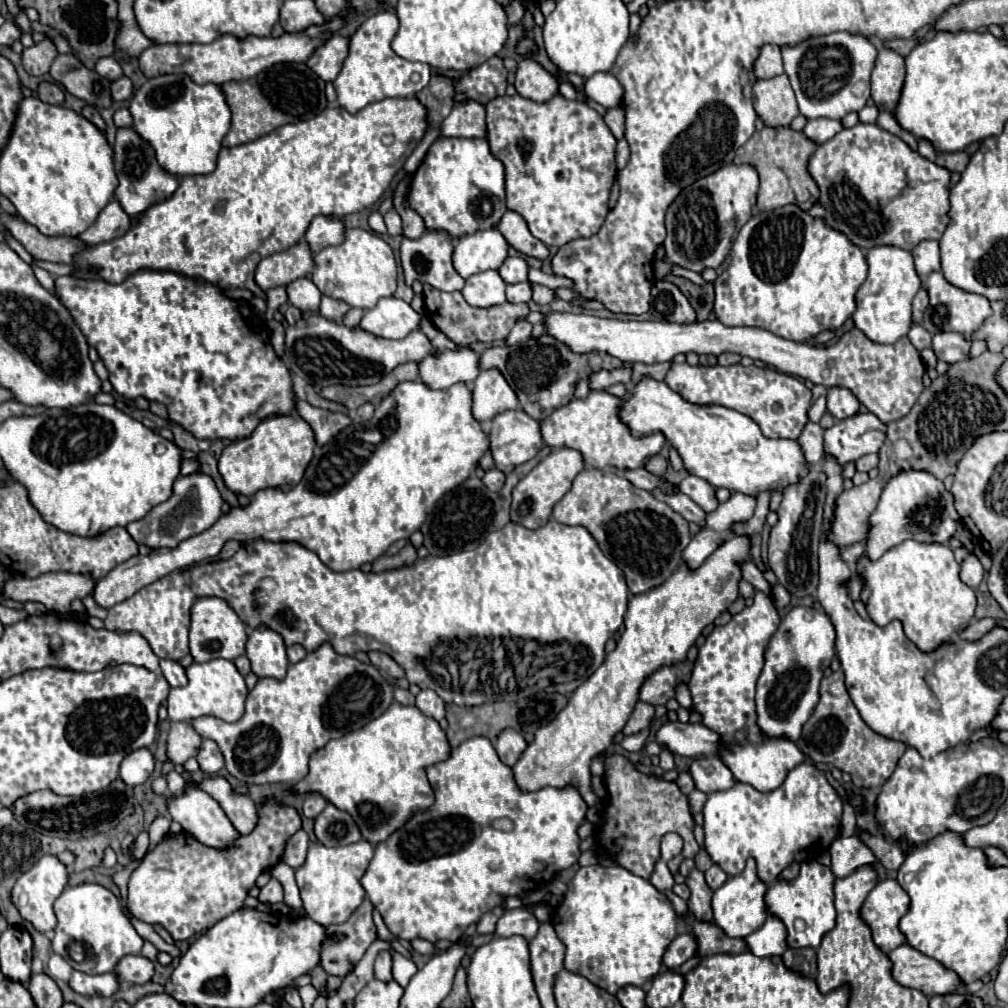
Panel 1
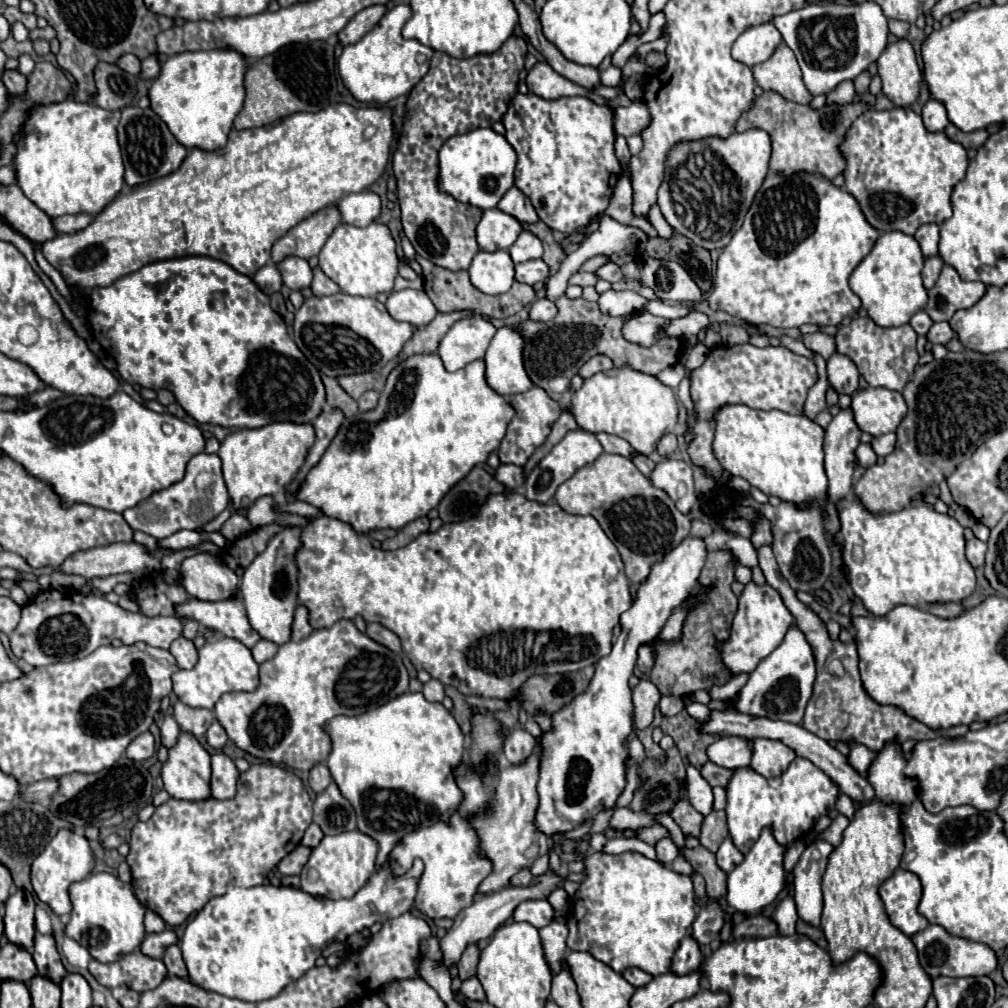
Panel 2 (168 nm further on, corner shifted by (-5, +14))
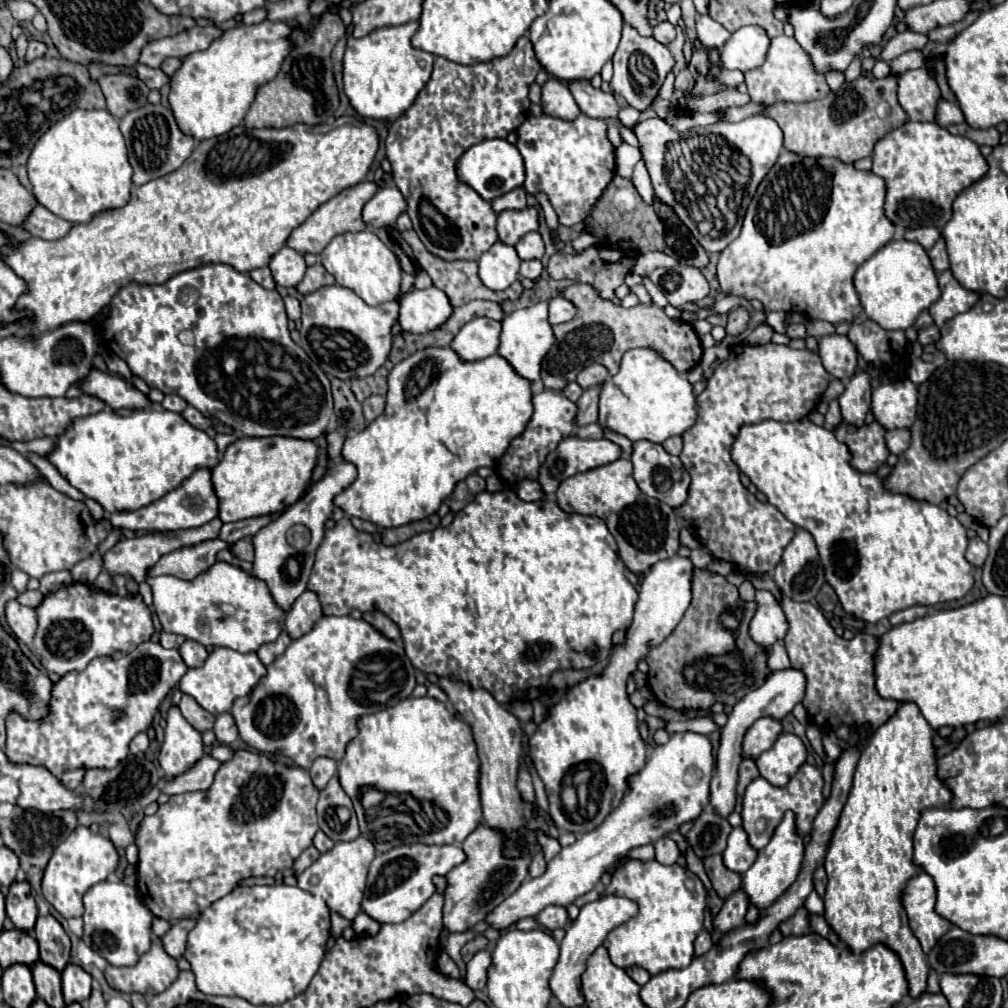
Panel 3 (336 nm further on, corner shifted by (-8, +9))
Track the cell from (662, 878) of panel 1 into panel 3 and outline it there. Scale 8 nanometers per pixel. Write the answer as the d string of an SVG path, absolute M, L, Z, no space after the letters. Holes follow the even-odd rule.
M663 837L655 843L655 859L663 865L673 865L679 857L679 849L671 837Z

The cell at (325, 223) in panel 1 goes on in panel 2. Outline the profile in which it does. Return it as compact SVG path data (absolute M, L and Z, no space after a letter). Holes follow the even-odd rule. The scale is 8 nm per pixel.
M374 192L346 194L338 202L338 212L340 212L344 224L368 226L380 214L380 196L376 196Z

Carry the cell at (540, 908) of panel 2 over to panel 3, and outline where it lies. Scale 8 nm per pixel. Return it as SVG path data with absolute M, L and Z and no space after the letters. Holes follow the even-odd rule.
M551 905L551 907L545 907L537 917L537 923L541 923L543 927L547 929L565 929L571 919L569 919L569 913L565 907L559 907L559 905Z

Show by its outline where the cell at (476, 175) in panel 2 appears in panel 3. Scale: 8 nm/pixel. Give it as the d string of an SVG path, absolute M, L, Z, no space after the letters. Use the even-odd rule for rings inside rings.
M485 139L463 153L463 157L457 163L457 175L461 181L471 185L485 201L493 201L495 197L501 197L511 189L523 185L525 167L523 157L515 145L511 145L505 139Z

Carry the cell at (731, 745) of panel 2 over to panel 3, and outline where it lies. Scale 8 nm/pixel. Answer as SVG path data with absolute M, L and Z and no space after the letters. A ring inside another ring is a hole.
M773 717L757 719L745 733L743 755L755 759L759 753L771 749L771 745L775 745L775 741L781 735L781 731L783 731L781 721L777 721Z

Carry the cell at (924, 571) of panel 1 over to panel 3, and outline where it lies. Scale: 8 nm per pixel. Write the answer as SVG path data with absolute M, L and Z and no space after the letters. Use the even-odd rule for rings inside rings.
M807 417L801 421L793 421L793 423L779 423L779 421L769 419L769 421L757 423L757 425L745 425L745 427L741 427L741 431L733 443L731 455L733 455L733 461L737 463L737 467L751 479L751 483L767 497L767 501L771 505L775 505L793 525L811 533L815 545L817 545L817 551L819 551L819 561L821 561L823 571L825 571L825 581L835 589L841 607L847 613L855 615L857 619L877 623L877 621L893 615L895 611L901 611L901 609L907 609L913 605L935 605L935 603L943 603L943 601L957 601L963 595L967 595L969 589L973 587L973 567L965 559L965 549L967 549L965 527L955 517L951 517L945 509L941 509L933 503L927 503L927 501L917 501L917 499L907 497L907 495L891 493L889 489L885 489L885 483L879 475L861 473L861 471L853 469L851 467L851 453L849 453L847 445L839 443L831 431L811 423Z

